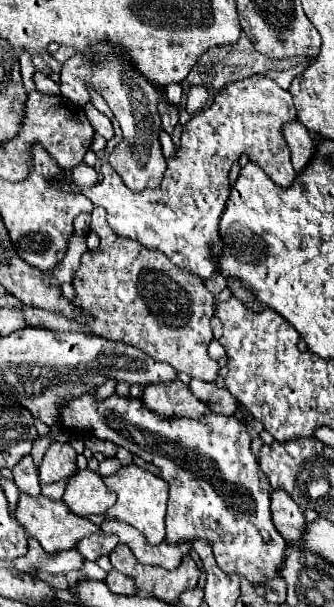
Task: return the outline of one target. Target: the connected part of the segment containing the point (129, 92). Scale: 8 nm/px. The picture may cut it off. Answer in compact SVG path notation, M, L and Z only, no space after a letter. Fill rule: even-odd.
M110 45L98 47L94 51L94 63L88 63L86 57L74 55L70 57L62 71L60 71L60 91L66 99L70 99L76 105L86 105L88 91L86 85L92 85L100 95L106 99L108 107L112 109L114 117L120 123L124 139L116 145L116 149L110 153L108 161L114 167L114 171L122 177L124 185L132 191L144 191L144 189L156 189L162 181L162 175L166 171L166 159L160 151L160 141L158 141L158 131L160 131L160 115L158 115L158 89L150 87L118 51Z

